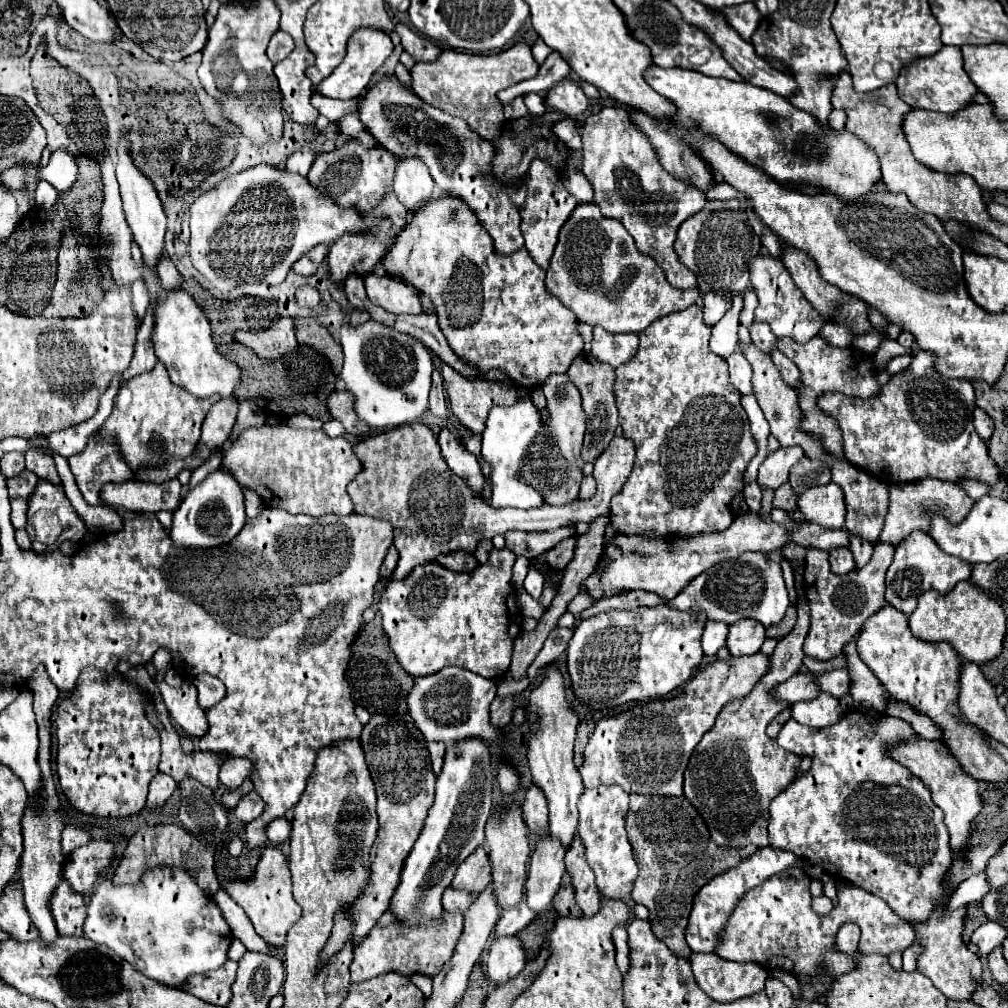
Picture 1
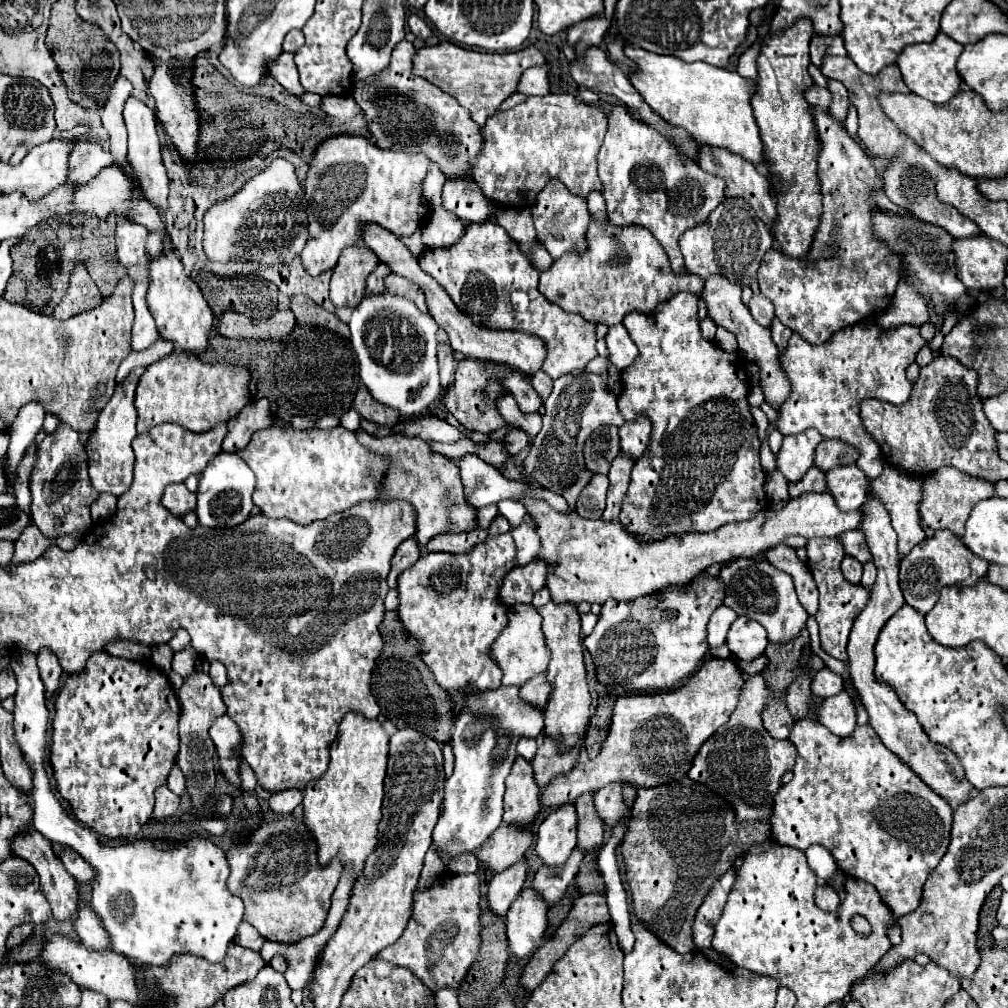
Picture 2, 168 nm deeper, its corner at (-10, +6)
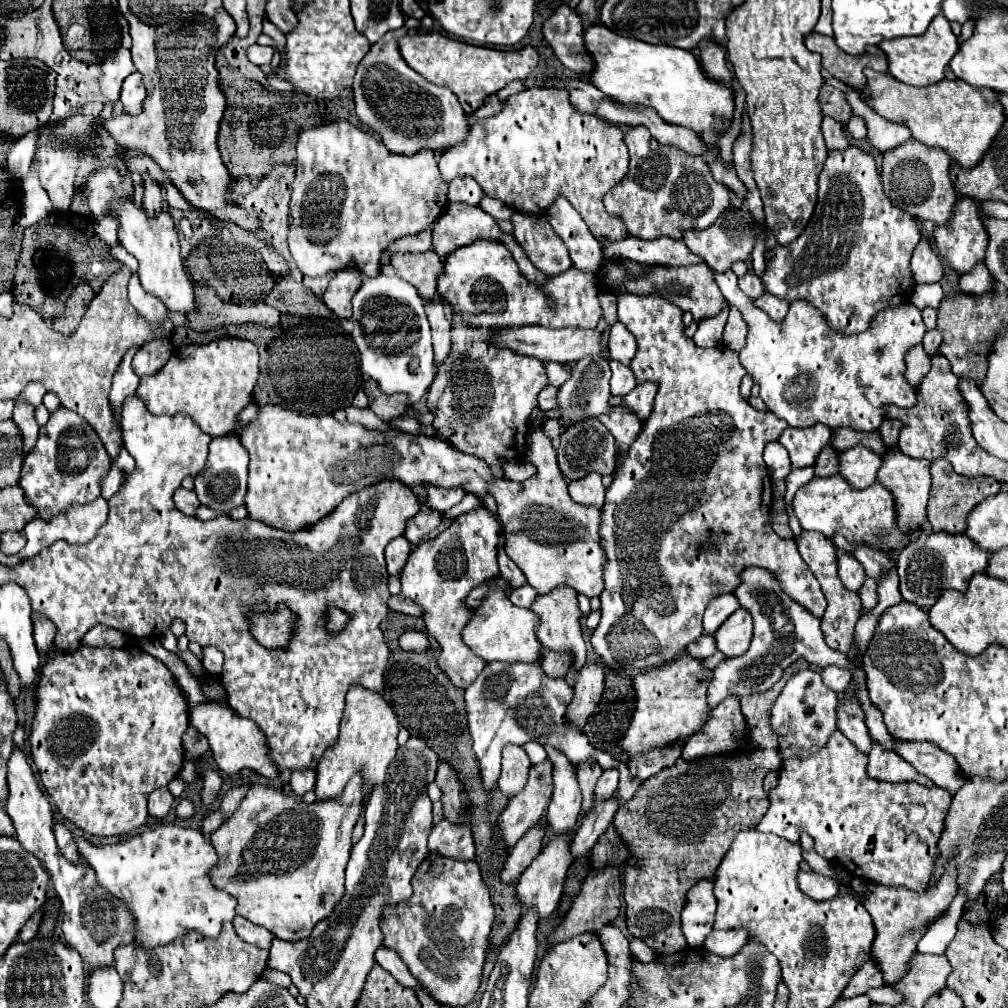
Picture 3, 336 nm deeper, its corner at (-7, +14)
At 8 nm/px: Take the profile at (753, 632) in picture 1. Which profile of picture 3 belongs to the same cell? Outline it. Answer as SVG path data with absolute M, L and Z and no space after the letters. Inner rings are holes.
M737 609L715 633L715 645L725 657L743 655L749 649L751 639L753 639L753 617L745 609Z

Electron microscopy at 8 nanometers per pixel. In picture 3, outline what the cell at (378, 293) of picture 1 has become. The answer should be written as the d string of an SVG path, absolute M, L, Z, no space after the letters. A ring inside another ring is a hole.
M397 253L391 257L391 267L399 277L415 285L425 301L437 293L437 277L443 273L443 261L437 253Z

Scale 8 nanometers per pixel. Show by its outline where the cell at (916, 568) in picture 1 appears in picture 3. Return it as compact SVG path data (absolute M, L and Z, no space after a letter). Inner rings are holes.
M921 533L917 541L909 543L899 551L897 557L897 575L899 589L905 601L915 603L923 609L929 609L939 599L941 591L957 589L967 591L969 579L975 573L985 573L989 555L967 535L951 535L951 533Z

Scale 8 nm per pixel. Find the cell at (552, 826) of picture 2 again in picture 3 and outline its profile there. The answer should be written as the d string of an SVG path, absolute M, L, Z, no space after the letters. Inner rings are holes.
M547 749L553 763L553 795L547 809L547 823L555 833L565 833L577 825L581 813L581 789L575 765L557 749Z

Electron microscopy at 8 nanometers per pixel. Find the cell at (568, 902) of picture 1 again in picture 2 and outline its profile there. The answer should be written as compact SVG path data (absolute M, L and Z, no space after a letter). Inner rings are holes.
M590 853L584 857L574 881L576 881L580 893L604 893L604 881L602 881L600 871L598 871L596 855Z

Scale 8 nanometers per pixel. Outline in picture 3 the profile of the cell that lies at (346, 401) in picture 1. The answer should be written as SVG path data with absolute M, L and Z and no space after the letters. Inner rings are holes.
M367 381L365 383L365 393L369 397L369 409L377 417L381 417L383 421L401 417L407 411L407 407L411 405L409 397L403 395L403 393L399 393L399 395L385 395L385 393L381 393L375 381Z

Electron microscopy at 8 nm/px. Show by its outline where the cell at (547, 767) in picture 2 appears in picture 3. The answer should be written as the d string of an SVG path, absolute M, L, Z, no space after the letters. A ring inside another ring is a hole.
M585 663L575 675L575 699L567 707L567 721L577 729L583 729L587 717L597 707L601 693L605 689L603 665Z

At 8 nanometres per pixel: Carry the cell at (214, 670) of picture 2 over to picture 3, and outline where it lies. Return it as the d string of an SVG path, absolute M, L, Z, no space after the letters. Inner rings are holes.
M203 647L203 659L201 659L203 667L213 673L219 675L221 667L223 667L223 653L217 647Z

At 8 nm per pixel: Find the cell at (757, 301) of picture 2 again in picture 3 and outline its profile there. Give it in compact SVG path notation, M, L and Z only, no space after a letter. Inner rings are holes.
M745 273L743 277L739 277L739 289L741 289L747 297L751 297L751 299L761 297L763 291L765 291L761 279L759 279L757 275L753 275L753 273Z

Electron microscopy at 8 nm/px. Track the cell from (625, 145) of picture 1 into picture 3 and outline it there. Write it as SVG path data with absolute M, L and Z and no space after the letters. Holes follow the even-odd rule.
M643 127L629 129L625 145L631 157L627 181L611 189L603 203L611 215L623 219L633 237L657 239L665 235L681 239L689 229L711 227L729 209L729 189L713 179L709 165L701 157L659 145Z

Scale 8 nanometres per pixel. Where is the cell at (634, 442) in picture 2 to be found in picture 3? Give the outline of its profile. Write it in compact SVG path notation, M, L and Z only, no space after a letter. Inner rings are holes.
M645 381L645 383L639 383L631 393L625 395L623 405L627 409L635 409L635 413L639 413L641 421L645 421L651 415L655 395L657 395L657 385L653 381Z

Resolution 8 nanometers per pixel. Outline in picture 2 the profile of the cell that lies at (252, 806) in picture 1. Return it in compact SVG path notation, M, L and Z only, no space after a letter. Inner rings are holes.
M298 789L278 791L268 799L268 807L276 815L290 815L294 811L294 807L300 803L302 803L302 791L298 791Z

